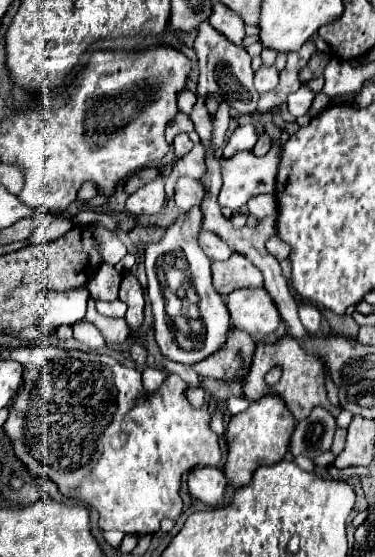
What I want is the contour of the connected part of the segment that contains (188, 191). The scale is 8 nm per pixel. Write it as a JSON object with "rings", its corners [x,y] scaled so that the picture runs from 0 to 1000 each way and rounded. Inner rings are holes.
{"rings":[[[483,318],[467,332],[467,364],[477,372],[483,382],[493,382],[499,375],[536,368],[541,357],[541,332],[525,321],[509,318]]]}

